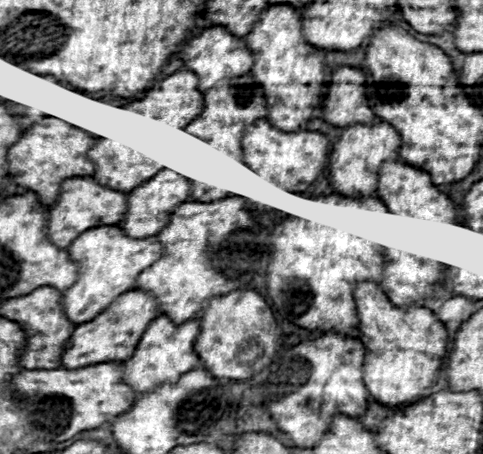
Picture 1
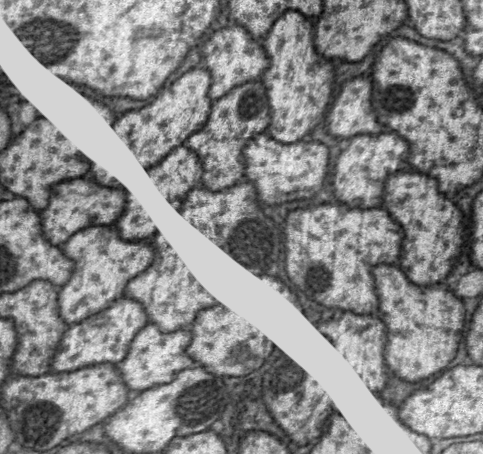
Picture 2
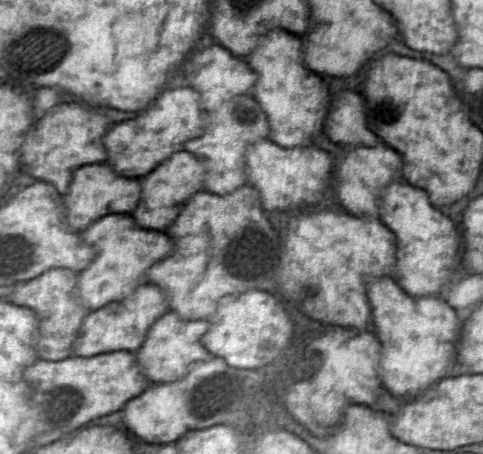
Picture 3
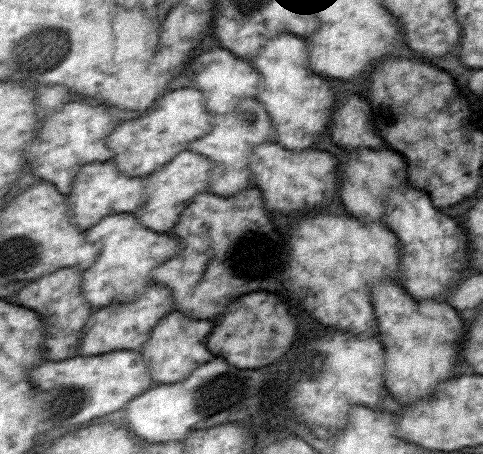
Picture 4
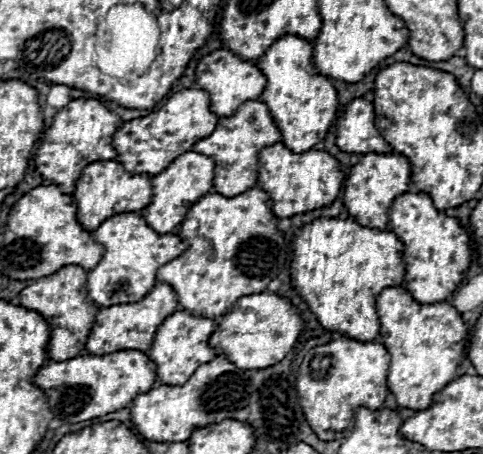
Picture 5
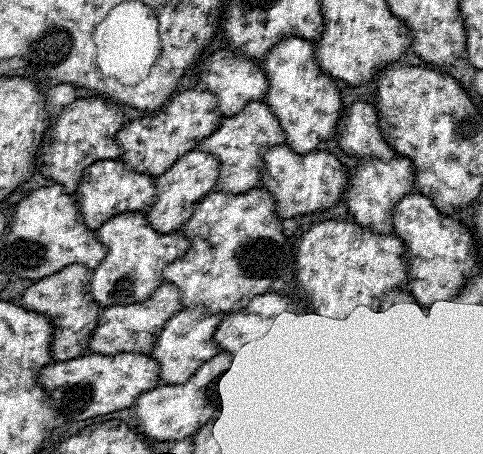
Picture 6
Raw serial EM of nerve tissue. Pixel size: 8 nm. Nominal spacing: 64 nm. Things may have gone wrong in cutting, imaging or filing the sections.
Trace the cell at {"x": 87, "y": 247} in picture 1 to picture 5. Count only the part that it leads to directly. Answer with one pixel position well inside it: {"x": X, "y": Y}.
{"x": 133, "y": 253}

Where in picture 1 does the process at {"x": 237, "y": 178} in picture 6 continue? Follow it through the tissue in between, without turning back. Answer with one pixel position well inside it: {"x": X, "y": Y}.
{"x": 228, "y": 108}

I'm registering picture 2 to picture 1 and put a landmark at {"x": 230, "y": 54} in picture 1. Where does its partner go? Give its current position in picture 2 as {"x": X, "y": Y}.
{"x": 243, "y": 54}

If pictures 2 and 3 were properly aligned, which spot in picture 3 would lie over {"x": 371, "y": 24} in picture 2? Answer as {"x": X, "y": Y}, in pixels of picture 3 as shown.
{"x": 356, "y": 37}

